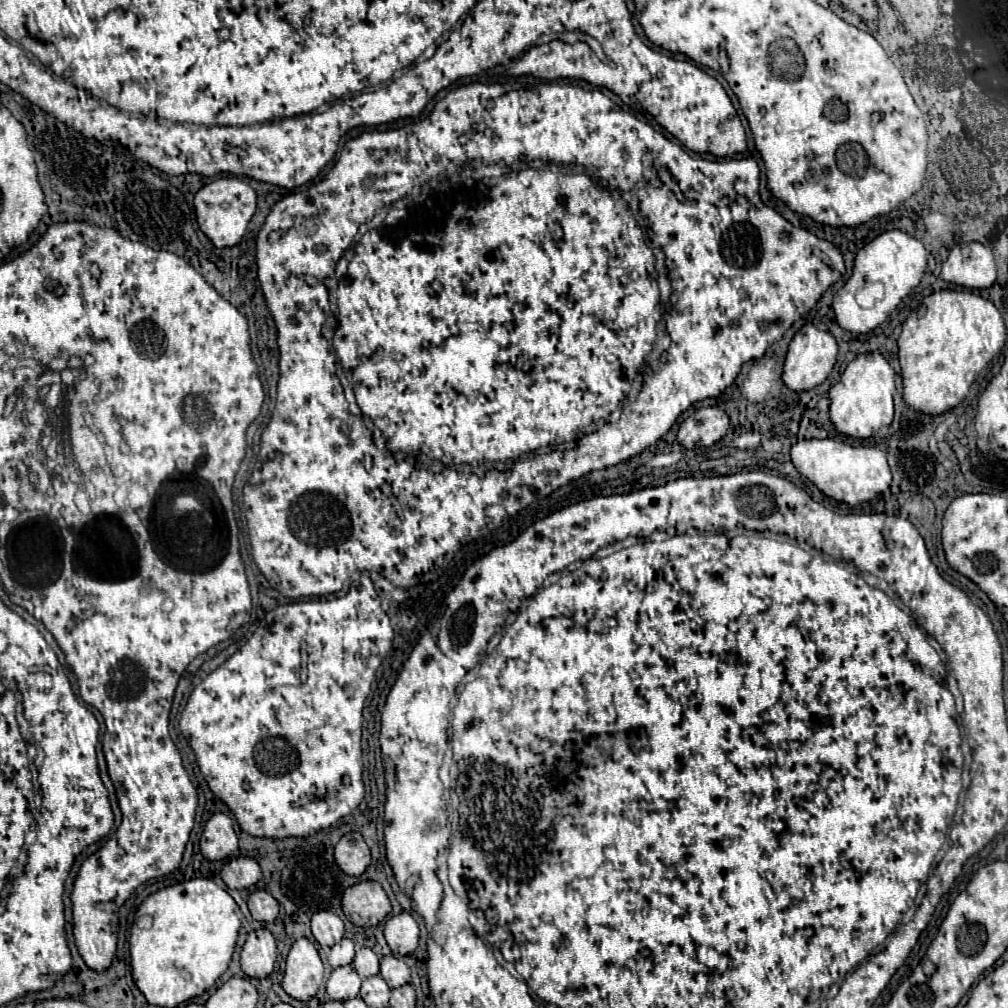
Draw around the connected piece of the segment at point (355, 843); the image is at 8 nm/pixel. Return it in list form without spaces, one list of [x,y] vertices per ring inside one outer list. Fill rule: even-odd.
[[[347,832],[335,846],[335,862],[349,876],[361,876],[371,862],[369,846],[359,832]]]

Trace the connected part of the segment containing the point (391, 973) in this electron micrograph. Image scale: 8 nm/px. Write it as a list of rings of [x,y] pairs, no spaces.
[[[393,954],[381,958],[381,972],[379,972],[379,974],[381,974],[381,978],[389,984],[389,988],[403,986],[403,984],[407,984],[407,982],[411,980],[411,970],[409,970],[409,966],[407,966],[403,960],[395,958]]]

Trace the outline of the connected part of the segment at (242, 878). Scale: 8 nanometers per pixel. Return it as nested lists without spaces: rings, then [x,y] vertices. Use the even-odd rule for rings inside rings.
[[[237,856],[223,864],[221,878],[231,890],[243,890],[243,888],[249,888],[259,882],[261,868],[253,858]]]

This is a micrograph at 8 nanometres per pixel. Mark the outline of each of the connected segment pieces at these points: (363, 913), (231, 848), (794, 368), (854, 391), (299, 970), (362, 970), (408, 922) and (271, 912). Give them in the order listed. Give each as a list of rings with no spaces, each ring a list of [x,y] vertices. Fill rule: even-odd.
[[[373,880],[349,886],[343,894],[341,906],[355,926],[377,926],[391,912],[391,902],[385,890]]]
[[[213,814],[201,836],[201,854],[209,860],[223,860],[237,850],[237,834],[233,830],[233,820],[229,814]]]
[[[805,324],[795,338],[791,340],[785,357],[785,366],[782,370],[782,380],[787,384],[787,388],[795,392],[811,390],[819,386],[833,370],[837,360],[837,342],[829,330],[819,330],[815,324]]]
[[[859,354],[845,372],[841,380],[829,390],[831,398],[831,422],[841,434],[853,438],[869,438],[893,420],[893,392],[895,392],[895,370],[879,354]]]
[[[307,938],[293,942],[287,954],[287,968],[283,974],[283,990],[295,998],[307,1002],[315,996],[317,988],[323,982],[323,962],[319,952]]]
[[[361,948],[361,950],[357,950],[357,954],[355,954],[353,966],[355,966],[355,970],[357,970],[357,974],[359,974],[361,978],[375,976],[375,974],[379,972],[379,956],[377,956],[371,948]]]
[[[409,912],[391,916],[385,922],[383,934],[385,934],[385,940],[391,946],[393,954],[399,954],[399,956],[413,954],[413,950],[417,948],[417,942],[419,942],[419,926]]]
[[[267,890],[251,892],[251,896],[247,900],[247,906],[249,906],[251,916],[259,922],[273,922],[279,914],[279,904]]]

